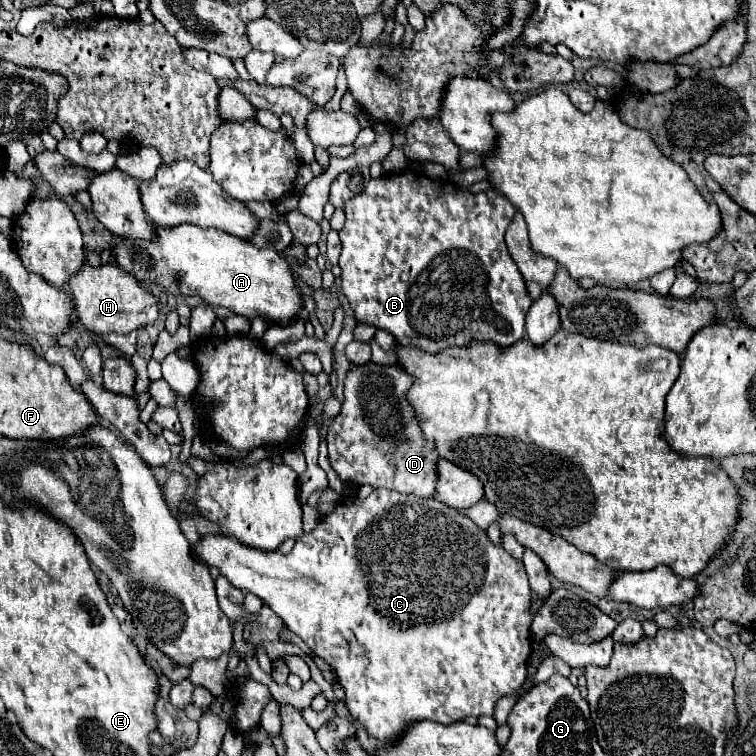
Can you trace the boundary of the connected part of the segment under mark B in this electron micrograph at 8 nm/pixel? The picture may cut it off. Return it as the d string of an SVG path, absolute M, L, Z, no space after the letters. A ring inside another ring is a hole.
M404 169L396 173L384 173L382 177L372 179L362 193L358 193L356 197L348 199L348 203L344 203L344 213L346 213L346 225L340 231L342 253L338 261L342 269L342 275L340 275L342 293L362 323L370 323L370 325L376 325L378 329L386 329L398 339L400 345L414 347L426 353L440 353L448 347L468 347L472 341L492 341L500 347L508 347L524 337L524 317L526 317L528 305L532 305L532 297L528 295L524 277L520 275L504 243L504 231L508 223L512 221L516 209L500 193L496 193L494 189L488 189L482 193L470 193L466 187L458 187L450 181L434 181L426 177L422 171Z

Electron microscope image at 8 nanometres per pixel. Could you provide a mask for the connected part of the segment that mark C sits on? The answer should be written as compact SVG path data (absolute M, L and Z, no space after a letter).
M374 489L366 499L342 497L336 509L330 515L322 517L320 523L312 529L312 533L302 533L296 539L292 551L286 555L282 555L280 551L264 551L248 547L238 539L222 533L202 535L190 549L192 557L196 561L200 559L198 563L216 567L220 575L224 575L232 585L236 585L242 591L258 595L284 621L284 625L314 651L314 655L326 661L336 671L338 683L346 691L346 707L350 709L352 717L358 719L372 737L384 743L394 741L410 723L420 719L432 719L442 725L450 725L462 721L468 715L472 717L492 715L496 701L504 695L516 693L526 681L526 659L532 653L532 641L530 641L532 589L528 585L524 563L510 557L500 545L494 545L488 539L486 531L480 529L470 517L466 517L458 509L444 505L434 497L416 497L390 489Z

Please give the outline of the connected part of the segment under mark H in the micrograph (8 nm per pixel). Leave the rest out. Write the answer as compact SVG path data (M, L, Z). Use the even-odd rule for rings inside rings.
M107 249L101 253L100 267L82 263L76 275L72 275L70 289L74 293L78 321L96 333L130 333L148 323L154 323L160 315L158 301L142 283L138 283L136 277L132 277L128 271L120 271L116 263L108 263L110 256Z

